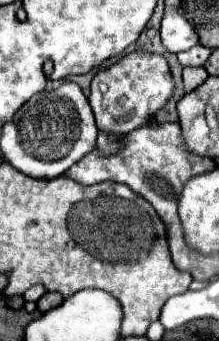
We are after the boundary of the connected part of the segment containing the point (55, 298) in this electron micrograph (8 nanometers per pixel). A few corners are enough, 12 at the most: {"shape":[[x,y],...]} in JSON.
{"shape":[[44,293],[36,303],[42,313],[58,307],[64,297],[60,293]]}

